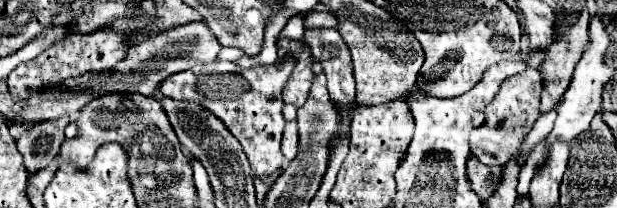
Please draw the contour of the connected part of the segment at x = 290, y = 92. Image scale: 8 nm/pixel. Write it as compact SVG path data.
M283 39L279 43L279 55L283 57L285 53L293 53L297 57L297 69L293 71L293 75L289 77L289 81L283 89L283 101L301 107L307 99L307 93L309 93L309 87L311 87L311 81L313 81L311 51L307 49L307 45L303 41Z

